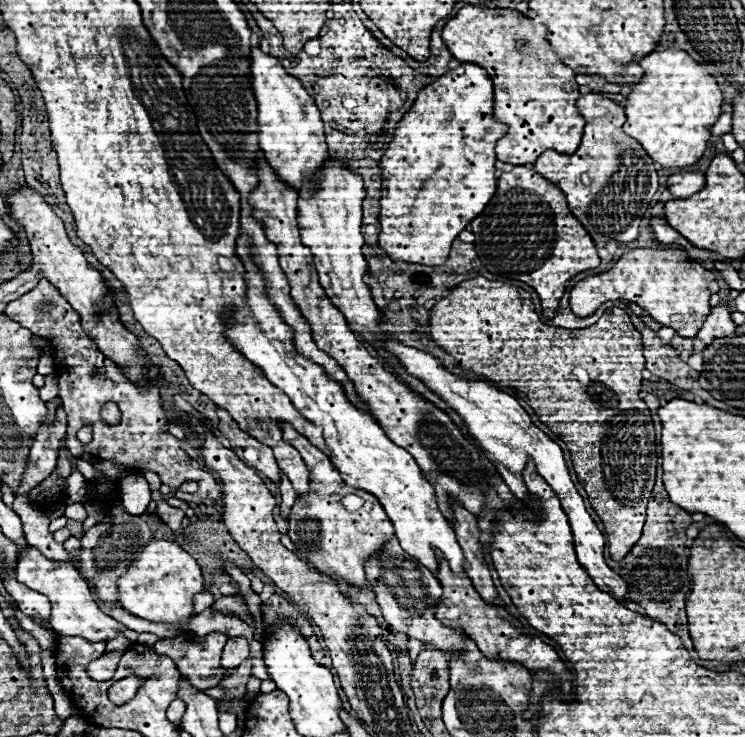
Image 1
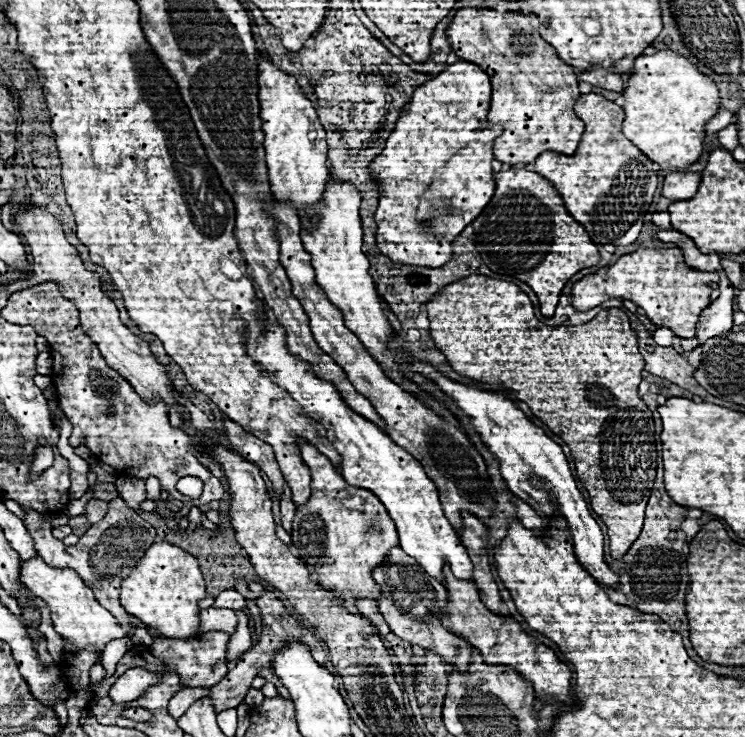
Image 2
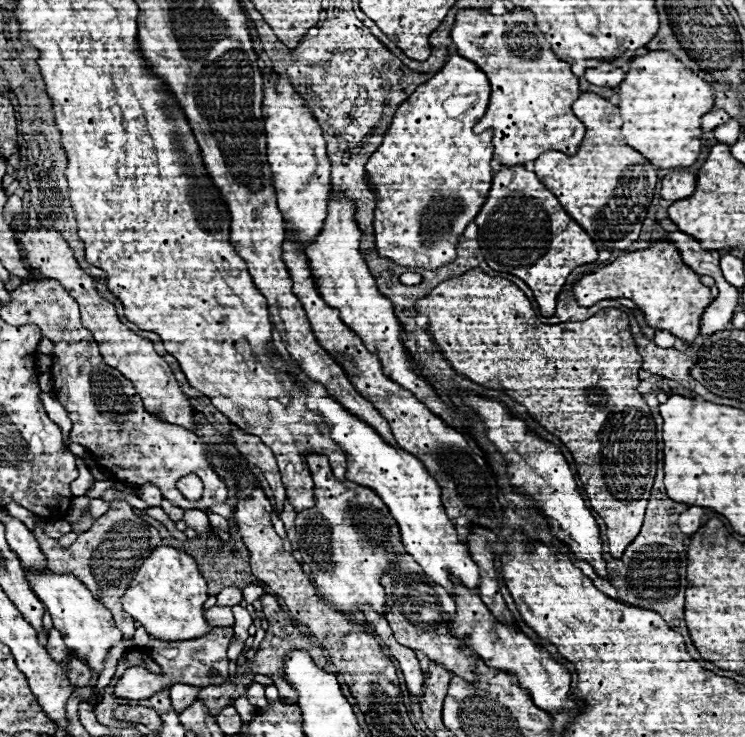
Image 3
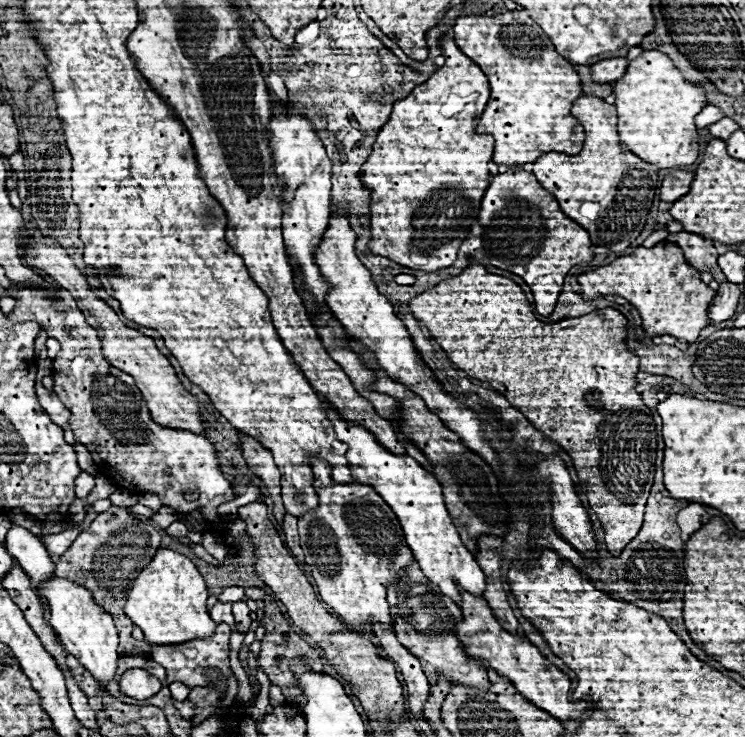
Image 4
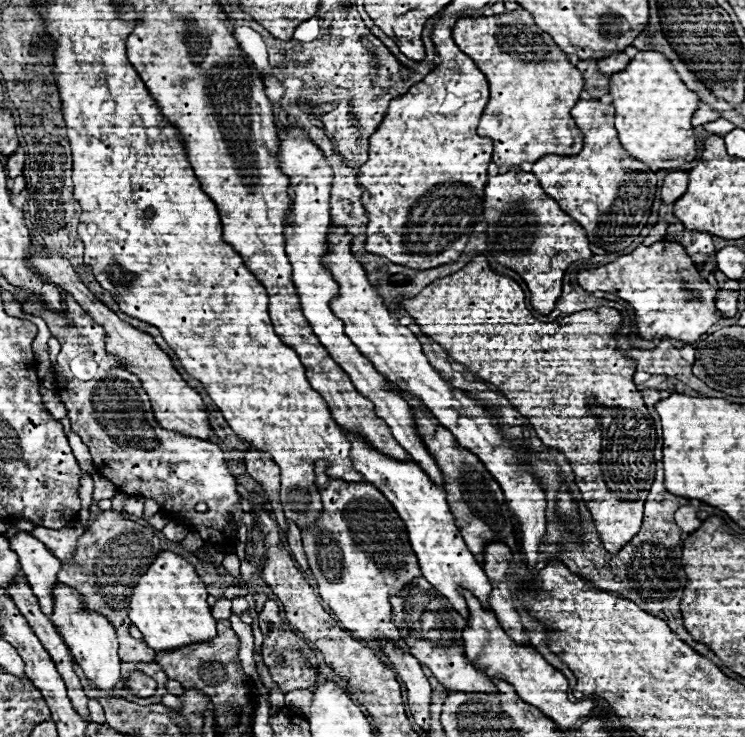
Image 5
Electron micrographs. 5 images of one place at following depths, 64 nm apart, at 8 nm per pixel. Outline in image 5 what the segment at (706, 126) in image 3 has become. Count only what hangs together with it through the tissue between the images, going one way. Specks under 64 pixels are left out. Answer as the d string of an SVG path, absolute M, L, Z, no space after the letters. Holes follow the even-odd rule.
M702 104L702 106L694 112L694 116L692 116L692 124L694 124L694 126L702 126L702 124L712 122L712 120L718 120L718 118L720 118L720 114L718 114L716 110L712 110L710 106Z

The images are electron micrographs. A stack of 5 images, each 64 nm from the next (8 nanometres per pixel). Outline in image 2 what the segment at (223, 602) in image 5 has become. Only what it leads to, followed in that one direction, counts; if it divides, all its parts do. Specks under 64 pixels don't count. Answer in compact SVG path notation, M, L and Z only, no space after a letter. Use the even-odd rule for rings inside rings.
M207 608L200 611L200 634L212 630L234 632L238 618L234 610L228 608ZM230 614L230 618L228 618Z

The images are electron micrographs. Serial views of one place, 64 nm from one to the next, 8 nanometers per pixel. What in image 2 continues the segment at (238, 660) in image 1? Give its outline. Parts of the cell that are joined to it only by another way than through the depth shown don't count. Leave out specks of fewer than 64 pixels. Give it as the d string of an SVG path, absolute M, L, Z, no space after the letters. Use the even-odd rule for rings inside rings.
M236 610L236 616L238 616L238 626L236 626L236 632L232 634L228 650L226 650L228 662L236 660L244 650L248 650L252 646L250 630L248 630L248 616L244 612L240 612L240 610Z

